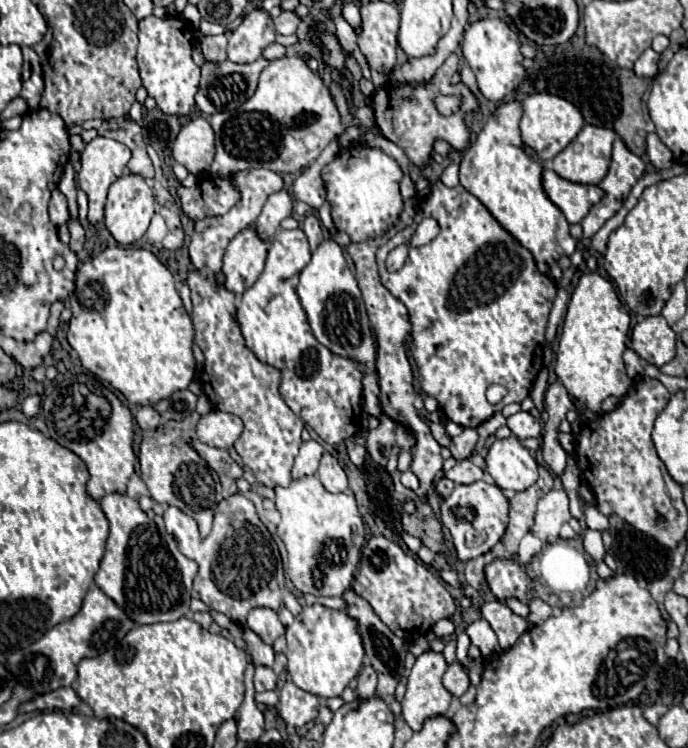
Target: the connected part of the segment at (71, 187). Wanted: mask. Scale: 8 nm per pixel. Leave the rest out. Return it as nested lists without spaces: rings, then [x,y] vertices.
[[[68,162],[64,166],[60,184],[58,184],[60,192],[68,198],[68,208],[70,208],[70,216],[78,218],[78,204],[76,204],[76,172],[72,168],[72,162]]]

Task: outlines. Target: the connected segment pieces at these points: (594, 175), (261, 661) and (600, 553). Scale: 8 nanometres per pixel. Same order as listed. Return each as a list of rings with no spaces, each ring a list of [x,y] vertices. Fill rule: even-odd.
[[[586,124],[580,134],[552,160],[552,170],[564,180],[598,184],[610,166],[610,150],[616,132]]]
[[[242,628],[242,638],[250,650],[252,656],[252,664],[254,666],[266,666],[272,668],[274,664],[274,652],[270,646],[264,646],[264,642],[260,642],[260,636],[256,636],[252,630]]]
[[[586,528],[586,530],[584,530],[584,536],[582,536],[582,544],[584,544],[584,550],[586,550],[594,560],[602,560],[602,558],[604,558],[606,548],[604,548],[604,542],[602,542],[602,536],[600,536],[598,530]]]

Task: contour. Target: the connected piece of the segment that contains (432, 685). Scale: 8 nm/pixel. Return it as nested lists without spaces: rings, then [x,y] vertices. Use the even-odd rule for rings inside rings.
[[[426,650],[424,654],[420,654],[410,670],[410,676],[408,676],[408,684],[406,684],[406,696],[402,700],[402,716],[406,720],[406,724],[416,732],[422,728],[424,720],[430,718],[430,716],[440,716],[440,714],[446,714],[448,706],[450,706],[450,700],[452,700],[452,694],[444,688],[442,684],[442,676],[446,672],[448,664],[444,660],[444,656],[440,652],[434,652],[434,650]]]

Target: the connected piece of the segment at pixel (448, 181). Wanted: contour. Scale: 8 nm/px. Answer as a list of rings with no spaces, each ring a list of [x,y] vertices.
[[[448,164],[446,170],[442,172],[442,178],[440,178],[446,186],[456,186],[458,184],[458,166],[456,164]]]

